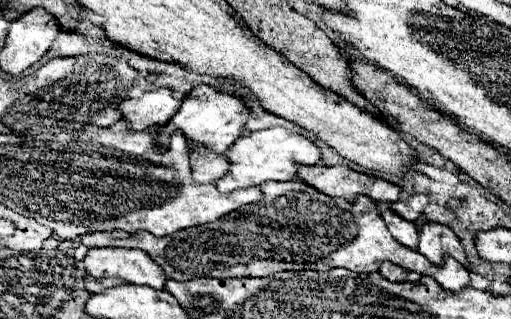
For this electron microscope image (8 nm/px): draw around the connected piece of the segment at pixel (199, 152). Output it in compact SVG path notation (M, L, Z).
M195 144L193 152L191 152L191 170L193 170L193 178L197 182L211 182L211 180L219 180L227 174L231 162L227 156L215 154L211 152L211 148L203 146L203 144Z

